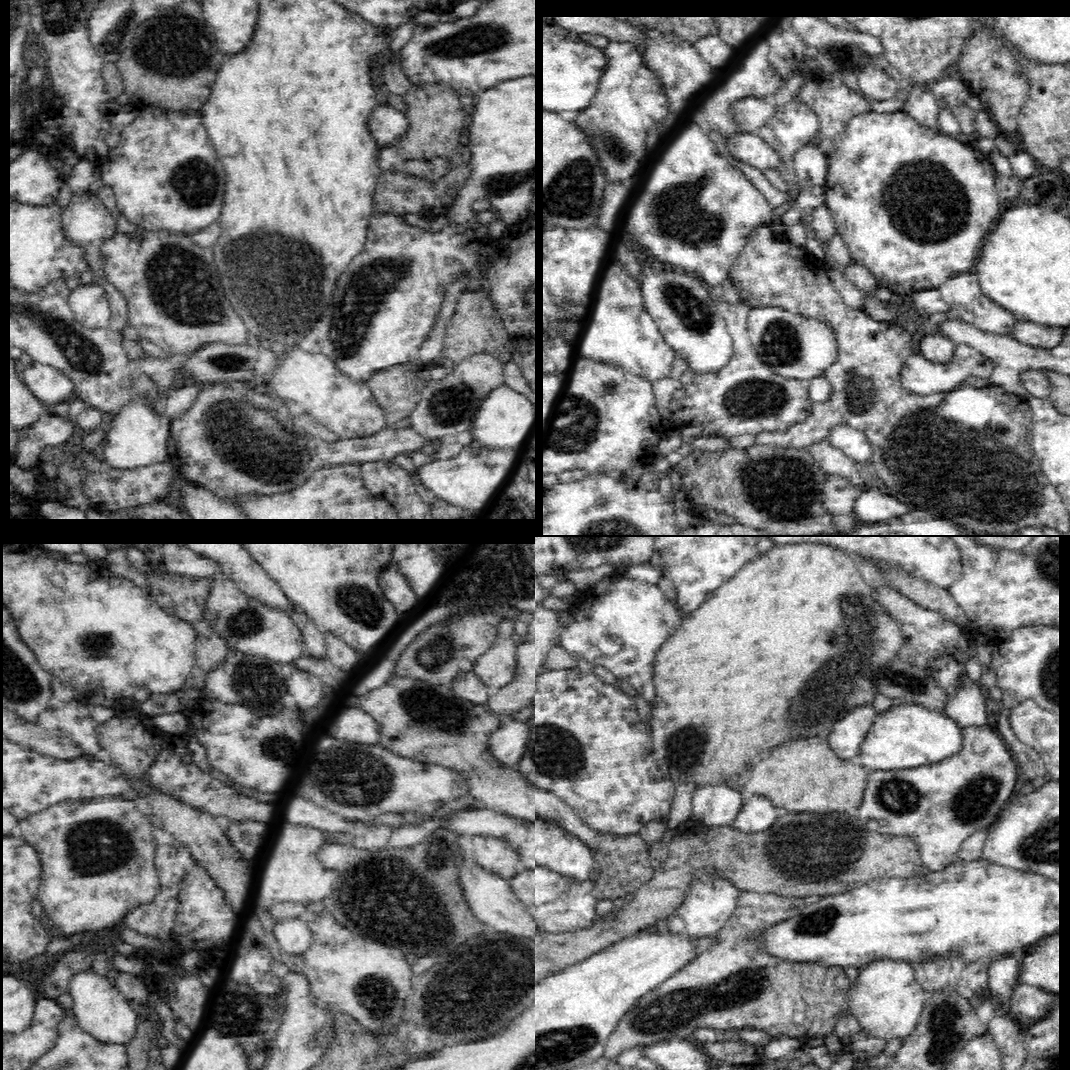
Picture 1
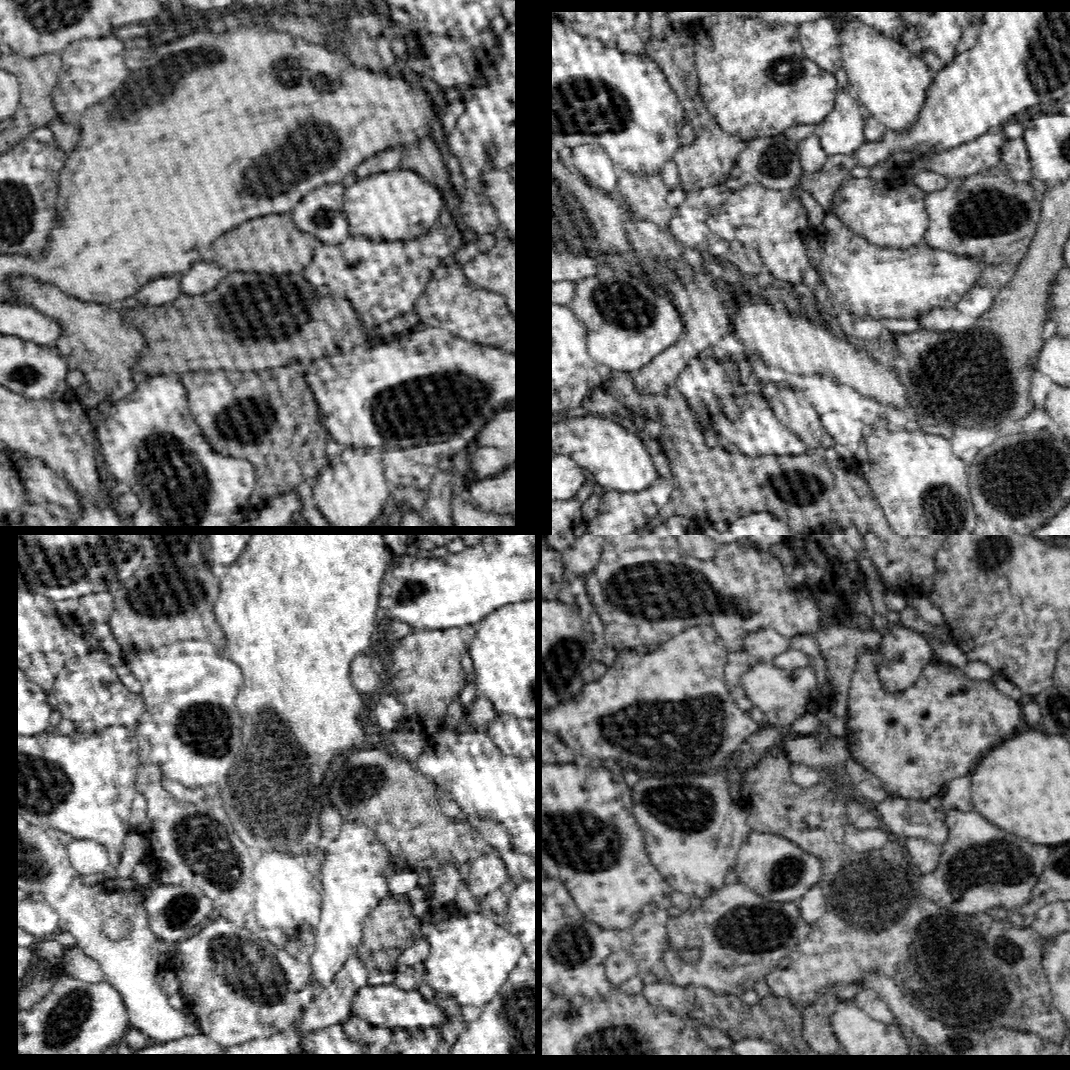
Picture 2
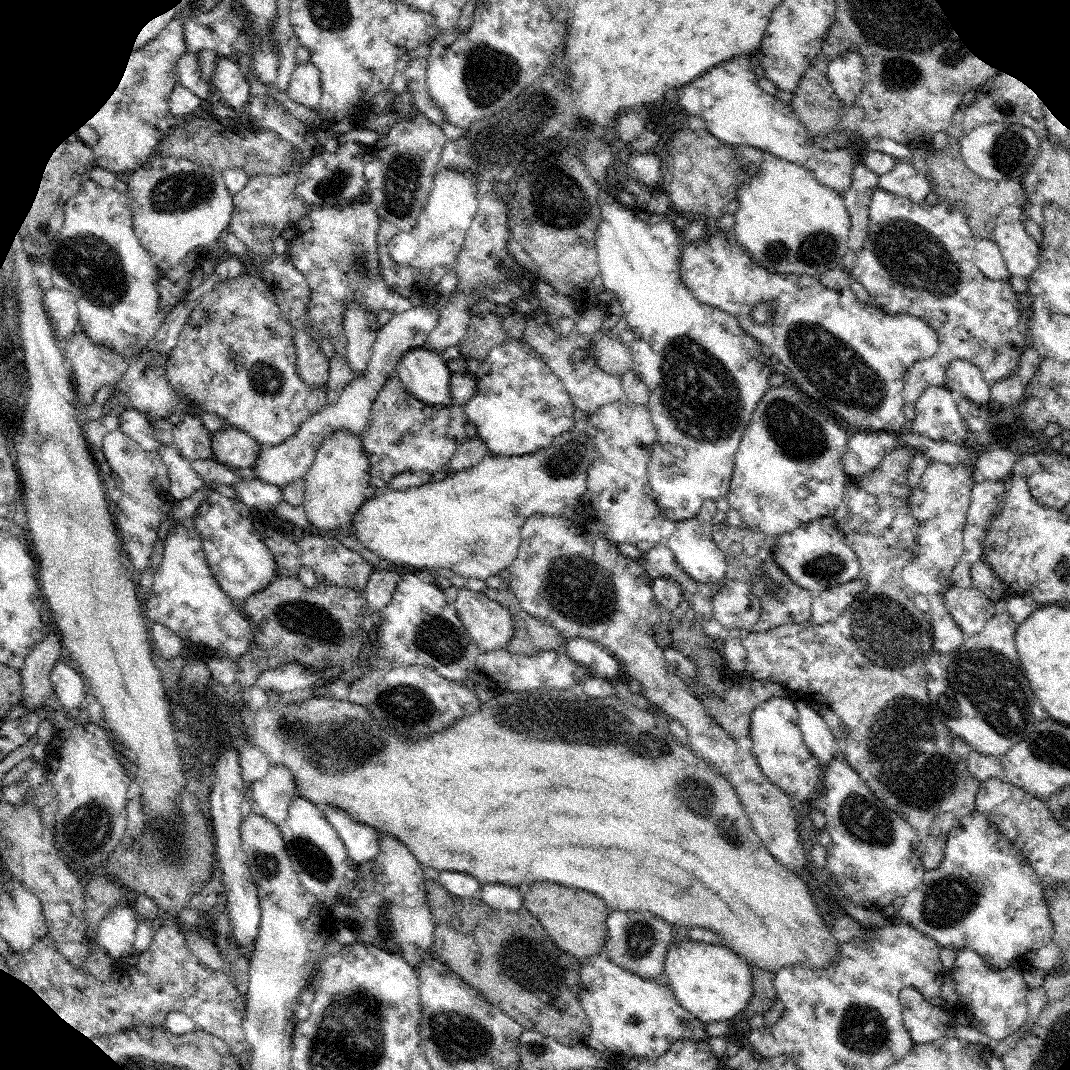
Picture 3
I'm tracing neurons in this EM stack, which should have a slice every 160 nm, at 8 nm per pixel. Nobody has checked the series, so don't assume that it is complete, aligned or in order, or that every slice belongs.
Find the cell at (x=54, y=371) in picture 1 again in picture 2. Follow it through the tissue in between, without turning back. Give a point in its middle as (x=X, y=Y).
(x=40, y=920)

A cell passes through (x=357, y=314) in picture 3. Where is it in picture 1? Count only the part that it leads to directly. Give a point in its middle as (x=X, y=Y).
(x=396, y=587)

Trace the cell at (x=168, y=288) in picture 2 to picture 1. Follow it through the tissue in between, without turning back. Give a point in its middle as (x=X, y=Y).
(x=712, y=806)

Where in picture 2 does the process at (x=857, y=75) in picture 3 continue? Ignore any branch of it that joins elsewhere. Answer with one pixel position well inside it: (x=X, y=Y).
(x=455, y=591)

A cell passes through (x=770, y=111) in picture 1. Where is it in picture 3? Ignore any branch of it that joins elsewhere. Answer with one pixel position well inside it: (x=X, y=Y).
(x=963, y=378)

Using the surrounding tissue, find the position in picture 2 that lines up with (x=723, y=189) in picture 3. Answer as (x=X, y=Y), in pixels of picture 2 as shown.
(x=464, y=669)

